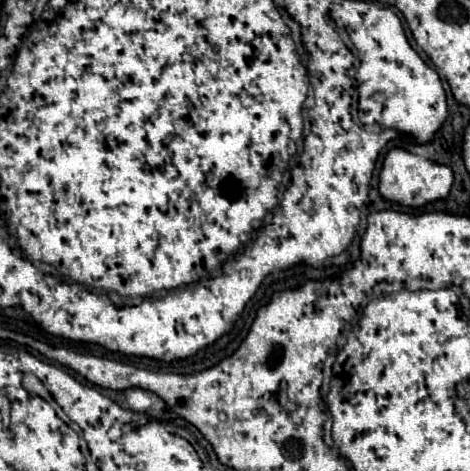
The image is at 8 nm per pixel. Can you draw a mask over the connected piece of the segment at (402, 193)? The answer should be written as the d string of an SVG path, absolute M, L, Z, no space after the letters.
M391 149L385 157L383 169L379 173L379 193L383 199L391 203L399 203L403 207L419 209L425 207L427 203L445 199L449 195L453 183L453 173L445 165L435 165L419 155L413 155L403 149Z

